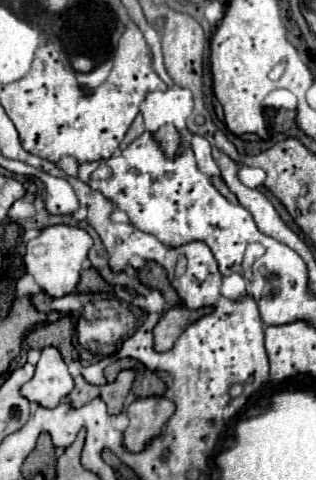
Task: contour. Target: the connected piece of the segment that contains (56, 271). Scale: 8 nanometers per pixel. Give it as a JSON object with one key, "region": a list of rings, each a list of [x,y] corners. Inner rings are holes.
{"region":[[[67,224],[49,226],[49,228],[41,230],[41,234],[37,238],[27,242],[25,268],[49,296],[53,296],[53,298],[67,296],[67,294],[75,292],[75,286],[79,284],[81,266],[83,266],[91,246],[93,246],[91,236],[87,234],[87,230],[83,230],[79,226],[67,226]]]}

